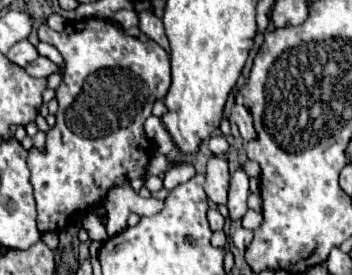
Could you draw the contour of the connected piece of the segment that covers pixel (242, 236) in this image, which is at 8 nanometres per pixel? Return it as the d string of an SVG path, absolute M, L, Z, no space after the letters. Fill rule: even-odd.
M240 227L236 230L236 233L234 233L234 245L236 245L238 249L246 249L252 239L253 232L243 227Z

